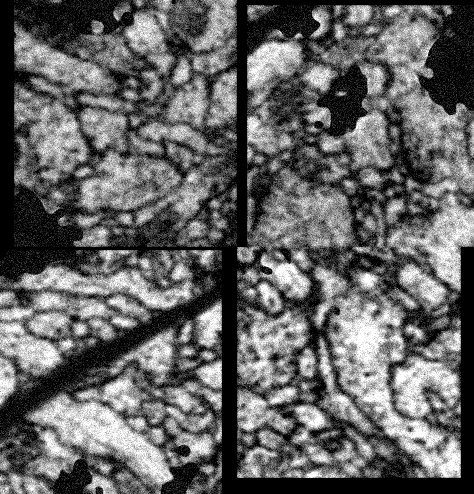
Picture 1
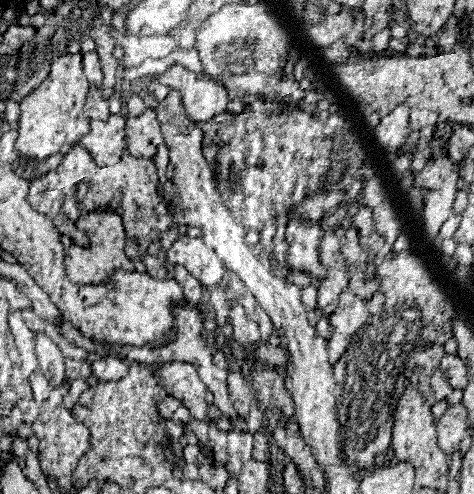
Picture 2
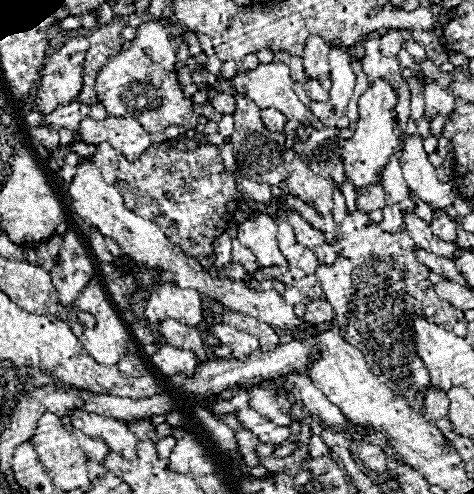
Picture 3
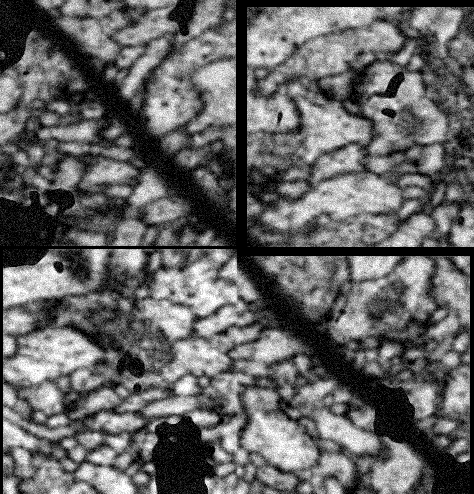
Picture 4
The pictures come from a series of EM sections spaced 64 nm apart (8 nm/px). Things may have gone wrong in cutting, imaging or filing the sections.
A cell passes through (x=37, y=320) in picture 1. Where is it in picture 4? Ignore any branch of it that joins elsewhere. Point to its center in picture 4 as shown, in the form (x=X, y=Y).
(x=46, y=398)

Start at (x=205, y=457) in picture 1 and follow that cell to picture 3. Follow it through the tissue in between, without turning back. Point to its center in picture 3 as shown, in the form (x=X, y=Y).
(x=257, y=231)

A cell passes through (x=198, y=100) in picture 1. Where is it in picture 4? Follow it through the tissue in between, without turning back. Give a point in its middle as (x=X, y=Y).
(x=446, y=214)

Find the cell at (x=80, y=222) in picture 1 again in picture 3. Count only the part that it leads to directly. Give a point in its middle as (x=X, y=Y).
(x=10, y=250)

